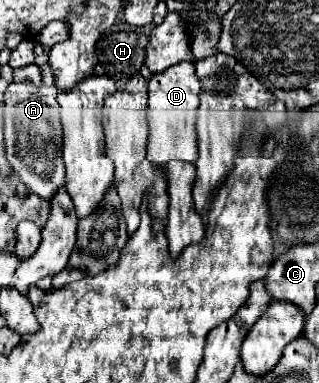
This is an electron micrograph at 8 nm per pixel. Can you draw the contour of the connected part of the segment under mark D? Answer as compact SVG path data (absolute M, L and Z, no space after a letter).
M181 61L173 67L169 67L163 73L155 73L149 81L149 107L157 113L149 113L149 145L147 145L147 159L151 163L157 163L163 167L165 163L179 159L179 161L197 161L197 133L195 133L195 109L199 105L199 89L201 83L195 75L195 65L191 61Z

